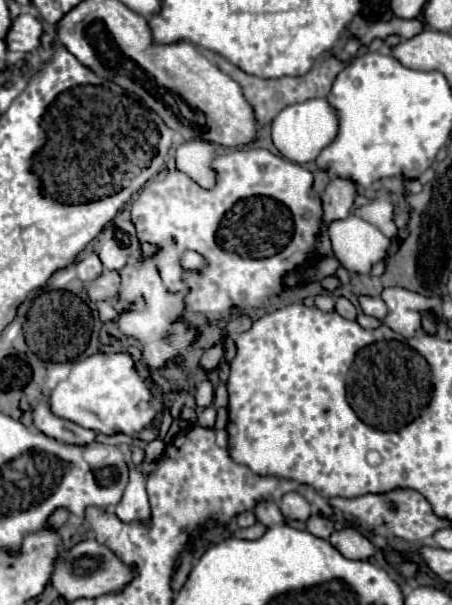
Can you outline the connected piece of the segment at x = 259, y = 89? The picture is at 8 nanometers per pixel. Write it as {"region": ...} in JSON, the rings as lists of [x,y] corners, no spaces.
{"region":[[[214,56],[214,60],[220,66],[220,70],[224,70],[226,74],[230,74],[242,86],[246,100],[254,106],[258,126],[270,124],[274,120],[274,116],[280,110],[284,110],[286,106],[290,106],[290,104],[304,102],[304,100],[310,100],[310,98],[326,98],[328,92],[330,92],[330,88],[332,88],[332,82],[334,82],[336,74],[344,68],[344,64],[340,60],[328,58],[328,60],[322,60],[322,62],[314,64],[314,68],[308,74],[304,74],[304,76],[298,76],[298,78],[278,78],[278,80],[262,80],[262,78],[256,78],[256,76],[250,76],[250,74],[238,70],[230,62],[226,62],[222,56]]]}

